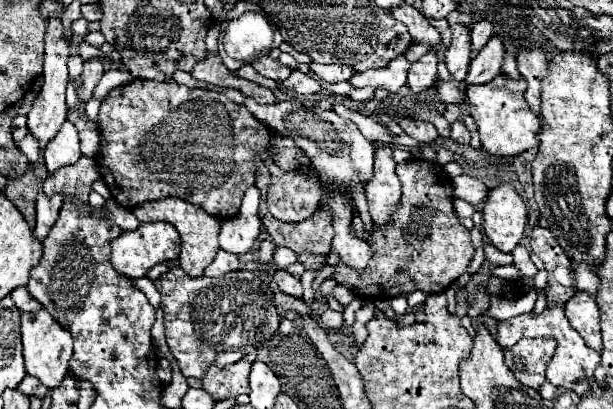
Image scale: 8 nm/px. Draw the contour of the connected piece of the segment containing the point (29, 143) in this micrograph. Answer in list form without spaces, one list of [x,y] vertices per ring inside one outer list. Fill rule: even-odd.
[[[28,134],[28,136],[24,138],[24,144],[18,144],[18,148],[20,148],[20,152],[28,158],[28,162],[30,162],[32,166],[38,164],[38,160],[40,160],[40,146],[36,144],[36,140],[34,140],[32,134]]]

